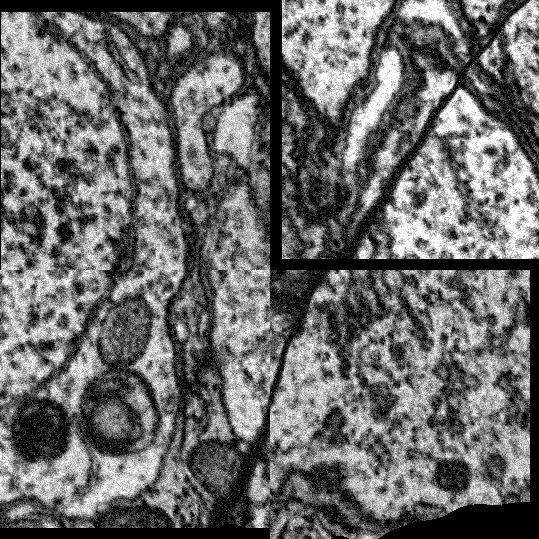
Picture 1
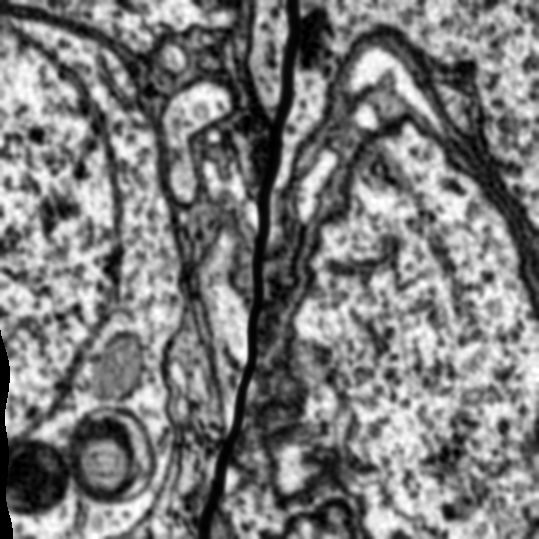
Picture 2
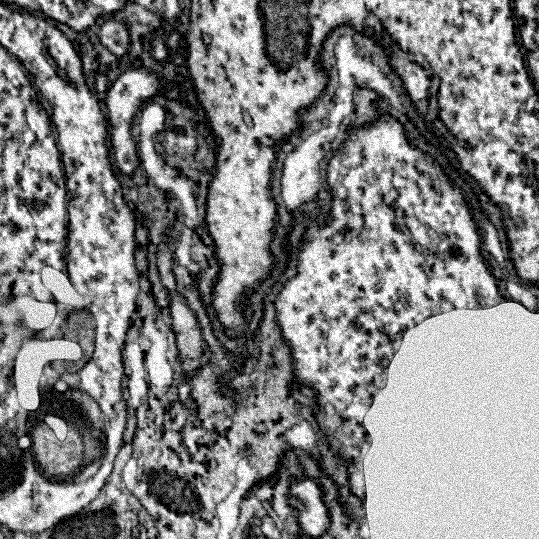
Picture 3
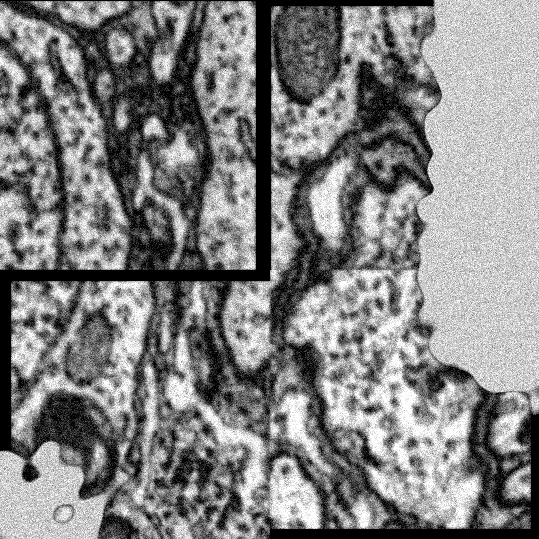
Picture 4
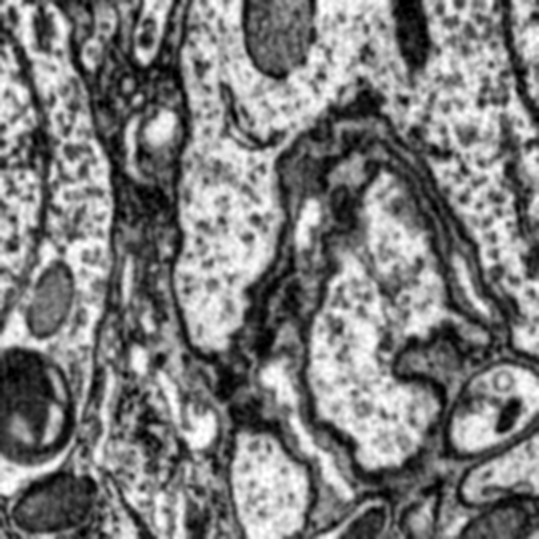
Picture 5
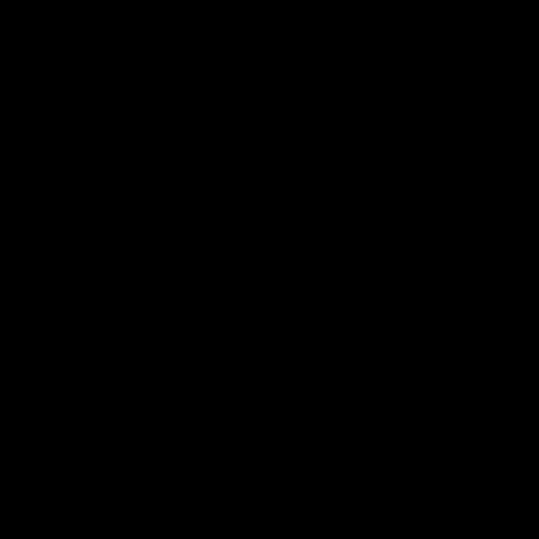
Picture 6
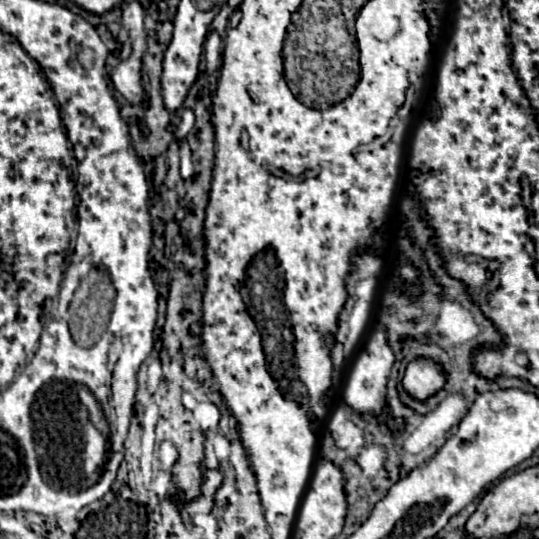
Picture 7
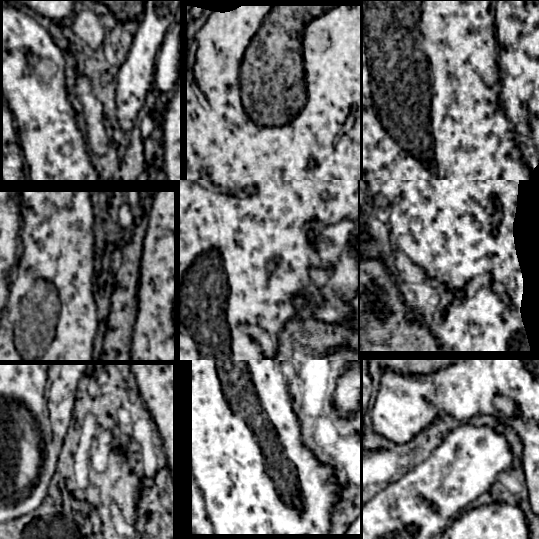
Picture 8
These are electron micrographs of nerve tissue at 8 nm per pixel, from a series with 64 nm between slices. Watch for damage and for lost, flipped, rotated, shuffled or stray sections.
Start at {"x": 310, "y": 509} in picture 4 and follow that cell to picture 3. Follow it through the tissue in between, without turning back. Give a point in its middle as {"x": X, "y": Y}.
{"x": 313, "y": 513}

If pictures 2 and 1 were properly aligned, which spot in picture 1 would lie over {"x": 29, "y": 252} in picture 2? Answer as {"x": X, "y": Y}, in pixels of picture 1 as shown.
{"x": 42, "y": 231}

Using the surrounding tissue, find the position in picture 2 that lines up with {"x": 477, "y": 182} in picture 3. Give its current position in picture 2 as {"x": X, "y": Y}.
{"x": 512, "y": 208}

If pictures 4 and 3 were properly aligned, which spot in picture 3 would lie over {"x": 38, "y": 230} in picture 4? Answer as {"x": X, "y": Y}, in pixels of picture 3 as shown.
{"x": 41, "y": 226}

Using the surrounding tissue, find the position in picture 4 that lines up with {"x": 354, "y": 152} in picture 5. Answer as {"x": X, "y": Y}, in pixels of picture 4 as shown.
{"x": 383, "y": 180}

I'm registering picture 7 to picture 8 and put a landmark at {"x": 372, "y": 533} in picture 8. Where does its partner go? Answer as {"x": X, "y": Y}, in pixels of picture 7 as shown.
{"x": 404, "y": 507}

